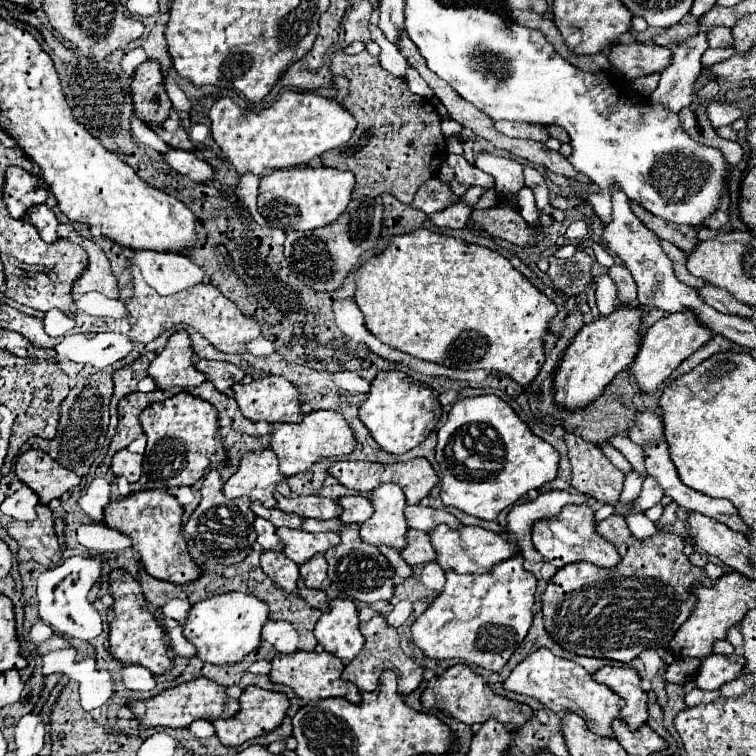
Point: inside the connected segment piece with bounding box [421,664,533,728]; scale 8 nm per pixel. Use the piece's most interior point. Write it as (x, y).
(461, 692)

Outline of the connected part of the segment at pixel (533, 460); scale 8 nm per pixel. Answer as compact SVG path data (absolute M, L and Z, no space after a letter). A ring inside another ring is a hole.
M473 396L473 398L463 398L457 404L453 404L447 422L441 426L437 432L439 442L437 442L437 462L439 468L445 476L441 476L441 500L445 506L455 506L471 516L483 518L483 520L495 520L501 510L507 506L513 506L517 500L527 496L529 490L539 490L543 484L555 480L557 468L559 468L559 452L547 444L543 438L535 436L529 426L513 412L513 408L503 402L497 396ZM469 456L479 456L485 462L497 462L499 472L487 474L487 470L479 468L467 468L463 462Z

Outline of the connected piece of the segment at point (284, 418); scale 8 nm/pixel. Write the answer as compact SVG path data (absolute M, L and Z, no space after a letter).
M267 376L253 380L251 384L235 384L233 392L239 410L253 422L267 420L271 424L299 424L303 418L297 388L281 376Z

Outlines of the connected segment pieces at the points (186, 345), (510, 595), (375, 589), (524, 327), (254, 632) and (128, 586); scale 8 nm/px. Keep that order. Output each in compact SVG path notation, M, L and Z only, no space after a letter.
M177 330L165 350L151 362L147 374L157 382L161 390L167 390L171 386L199 386L207 380L205 374L201 374L193 364L193 344L185 330Z
M521 552L487 574L455 574L447 570L443 592L411 624L413 642L429 658L459 658L467 664L499 672L531 628L535 586L535 576L523 570Z
M305 520L301 526L305 532L337 532L341 534L341 544L327 552L329 562L329 580L337 586L339 598L351 598L361 602L377 602L389 600L395 588L395 570L387 562L387 558L379 552L377 546L365 544L359 538L359 524L343 524L335 520Z
M417 228L415 232L393 236L389 240L387 248L379 256L363 262L359 266L359 270L355 272L355 284L357 284L357 288L355 288L355 302L357 302L359 310L365 316L367 330L377 340L381 340L383 344L387 344L387 346L391 346L391 348L395 348L399 352L405 352L409 356L415 356L415 358L421 358L421 360L427 360L427 362L435 362L435 364L441 364L441 366L447 366L447 368L461 368L461 370L487 368L487 370L503 372L503 374L511 376L515 382L519 382L521 386L529 384L539 374L539 370L541 370L541 366L545 362L543 334L547 332L549 320L557 314L555 304L543 292L539 292L523 274L519 274L505 256L501 256L501 254L497 254L497 252L485 248L485 246L467 244L463 238L453 238L453 236L431 232L427 228Z
M229 592L197 602L185 622L185 638L197 648L197 656L209 664L235 664L259 648L261 630L269 620L269 606L255 596Z
M113 570L109 576L109 582L111 582L109 590L113 592L113 598L115 598L113 612L117 614L117 618L109 624L111 626L111 632L109 632L111 656L123 664L141 664L157 676L165 674L173 666L173 660L167 654L169 646L165 644L165 630L159 624L159 620L153 616L139 582L125 570Z

